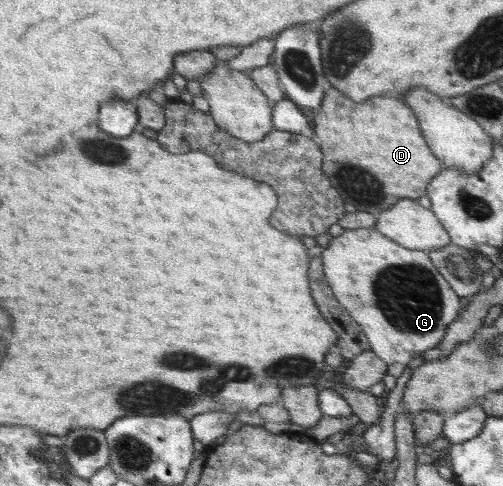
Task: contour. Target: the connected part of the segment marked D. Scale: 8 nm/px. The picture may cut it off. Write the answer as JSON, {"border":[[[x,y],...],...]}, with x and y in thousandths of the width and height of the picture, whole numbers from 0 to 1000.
{"border":[[[658,179],[646,187],[640,212],[622,228],[628,230],[622,270],[642,305],[644,352],[652,368],[660,368],[660,377],[668,377],[676,393],[684,393],[684,409],[702,420],[710,434],[751,444],[803,405],[831,412],[833,405],[849,401],[849,385],[863,372],[865,360],[883,348],[881,333],[851,307],[843,282],[835,278],[825,226],[791,198],[748,200],[728,210],[708,210]]]}

